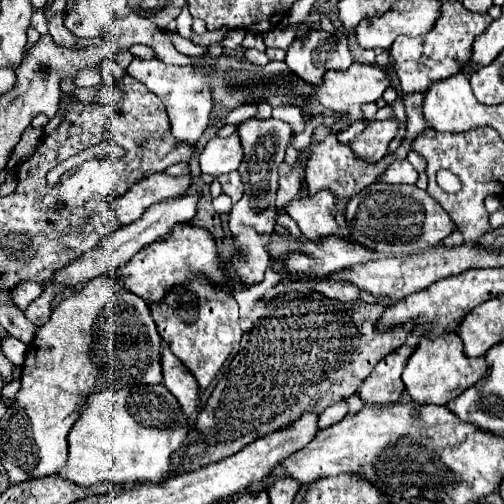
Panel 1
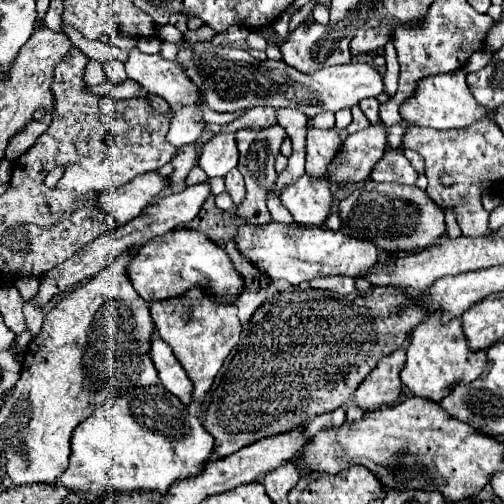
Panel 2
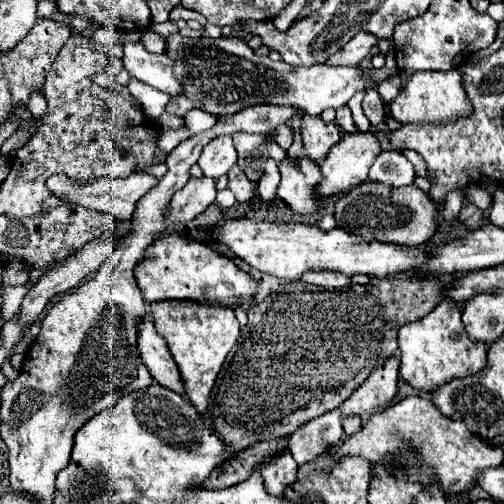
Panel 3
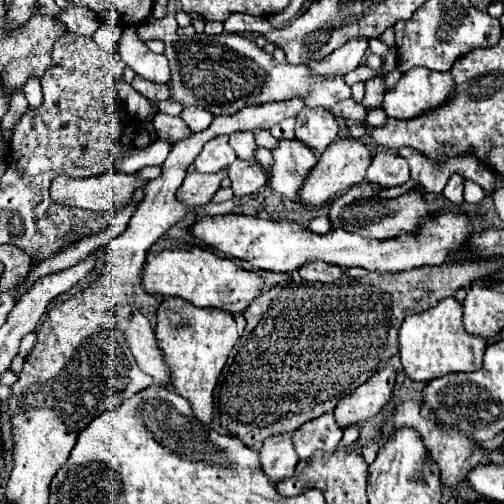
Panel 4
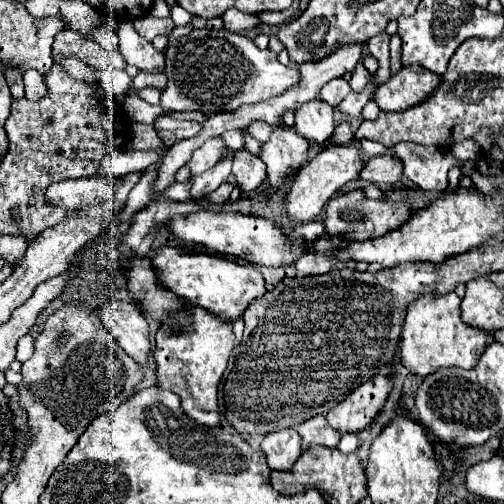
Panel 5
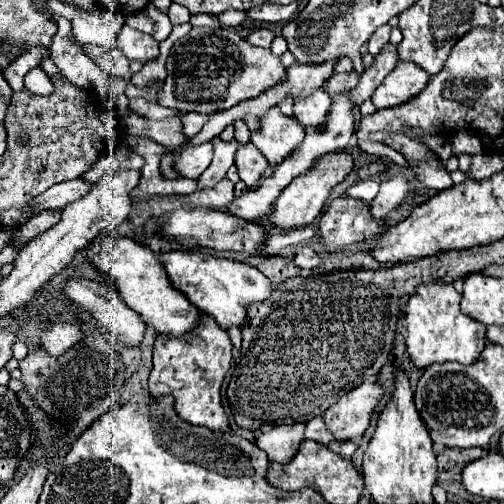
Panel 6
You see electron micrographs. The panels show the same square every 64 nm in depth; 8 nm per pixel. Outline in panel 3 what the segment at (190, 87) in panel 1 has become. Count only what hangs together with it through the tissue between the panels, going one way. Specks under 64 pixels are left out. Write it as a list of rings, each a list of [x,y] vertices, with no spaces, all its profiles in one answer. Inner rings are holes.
[[[126,44],[124,68],[130,72],[130,76],[160,92],[170,96],[184,94],[184,84],[174,76],[174,62],[166,54],[150,54],[142,44]],[[170,130],[170,132],[166,132],[166,134],[162,134],[160,138],[158,138],[158,146],[166,152],[166,154],[170,154],[180,142],[184,142],[184,140],[188,140],[188,138],[192,138],[192,134],[190,134],[190,130]]]

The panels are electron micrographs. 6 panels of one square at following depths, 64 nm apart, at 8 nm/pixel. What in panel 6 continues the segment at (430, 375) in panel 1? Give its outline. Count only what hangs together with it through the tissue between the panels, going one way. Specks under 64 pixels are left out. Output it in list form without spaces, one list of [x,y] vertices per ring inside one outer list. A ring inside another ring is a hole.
[[[422,284],[406,306],[406,354],[414,368],[424,370],[434,362],[474,364],[488,344],[484,324],[470,320],[460,310],[460,294],[450,284]]]

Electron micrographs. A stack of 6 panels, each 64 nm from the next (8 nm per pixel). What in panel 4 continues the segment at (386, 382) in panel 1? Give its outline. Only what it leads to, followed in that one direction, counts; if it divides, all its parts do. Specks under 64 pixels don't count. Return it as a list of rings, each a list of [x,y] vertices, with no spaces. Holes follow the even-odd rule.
[[[392,364],[384,366],[372,380],[366,380],[356,392],[352,392],[348,398],[340,400],[340,406],[334,410],[336,422],[346,428],[350,424],[362,426],[368,418],[376,416],[390,400],[392,388],[396,382],[396,368]]]

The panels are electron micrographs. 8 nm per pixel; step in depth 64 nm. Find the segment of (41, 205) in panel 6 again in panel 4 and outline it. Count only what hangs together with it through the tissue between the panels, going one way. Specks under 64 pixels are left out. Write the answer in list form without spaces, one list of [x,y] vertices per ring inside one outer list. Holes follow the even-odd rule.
[[[102,174],[94,178],[72,178],[72,176],[56,176],[50,184],[50,196],[54,202],[62,206],[78,206],[86,210],[96,212],[120,212],[132,202],[132,196],[138,188],[146,186],[146,180],[136,176],[124,176],[124,174]]]

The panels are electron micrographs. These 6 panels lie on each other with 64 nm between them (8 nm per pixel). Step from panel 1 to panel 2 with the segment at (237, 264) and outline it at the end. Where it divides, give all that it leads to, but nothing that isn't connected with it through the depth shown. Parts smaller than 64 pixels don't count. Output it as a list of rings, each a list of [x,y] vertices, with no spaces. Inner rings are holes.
[[[270,124],[268,128],[244,128],[236,132],[236,142],[238,142],[238,150],[240,150],[240,162],[238,162],[238,170],[244,176],[246,182],[246,198],[244,202],[236,208],[236,216],[242,218],[246,224],[252,226],[262,226],[272,222],[270,212],[266,208],[266,196],[272,190],[274,182],[276,182],[276,170],[274,170],[274,160],[280,154],[280,146],[286,138],[286,130],[280,124]]]

